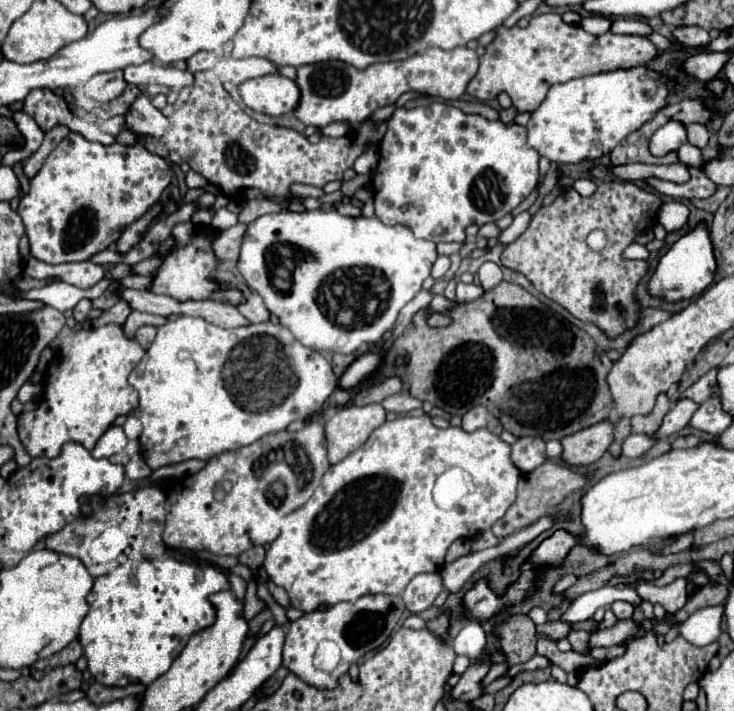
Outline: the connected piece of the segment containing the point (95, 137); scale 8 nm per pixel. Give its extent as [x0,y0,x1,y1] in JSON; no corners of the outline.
[22,88,114,144]

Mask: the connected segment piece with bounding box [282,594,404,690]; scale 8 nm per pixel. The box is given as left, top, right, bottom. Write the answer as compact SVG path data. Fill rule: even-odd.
M386 594L362 596L354 602L340 602L326 610L308 612L302 618L298 618L286 626L282 666L288 668L292 674L296 674L302 682L306 682L318 690L332 690L338 686L340 678L348 672L348 668L354 662L358 662L362 656L380 648L386 642L386 638L396 628L402 612L404 612L402 598L386 596ZM320 640L334 640L342 650L342 660L332 672L322 672L322 670L314 668L314 664L312 664L312 656L314 656Z

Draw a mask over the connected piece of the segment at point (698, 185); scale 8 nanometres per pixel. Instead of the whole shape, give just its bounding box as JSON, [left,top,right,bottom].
[644,167,716,198]

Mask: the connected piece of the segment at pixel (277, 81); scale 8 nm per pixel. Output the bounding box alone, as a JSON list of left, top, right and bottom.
[238,74,300,116]

